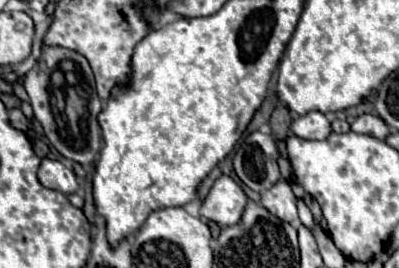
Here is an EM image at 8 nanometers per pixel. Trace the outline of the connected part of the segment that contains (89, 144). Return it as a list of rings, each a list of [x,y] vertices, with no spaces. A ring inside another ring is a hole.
[[[44,45],[40,61],[36,61],[34,69],[26,75],[24,89],[30,97],[36,121],[40,121],[44,135],[54,149],[74,163],[94,163],[98,157],[98,145],[102,145],[102,137],[98,137],[98,121],[94,121],[94,117],[98,117],[98,109],[102,109],[102,99],[96,93],[88,61],[76,51]]]

